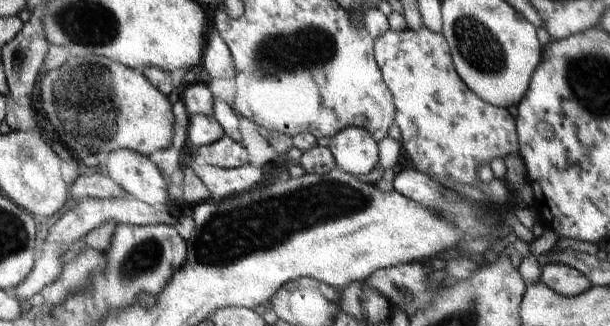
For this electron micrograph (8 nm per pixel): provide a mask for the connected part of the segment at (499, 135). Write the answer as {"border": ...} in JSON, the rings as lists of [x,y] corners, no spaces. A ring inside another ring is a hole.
{"border":[[[424,27],[418,31],[388,30],[373,41],[373,50],[382,79],[393,95],[394,124],[400,128],[400,142],[404,151],[408,153],[412,165],[420,173],[427,176],[438,175],[444,180],[450,177],[458,183],[474,187],[476,182],[480,182],[477,174],[480,164],[490,164],[495,157],[503,158],[519,151],[515,117],[510,115],[507,109],[486,103],[473,91],[468,91],[464,81],[454,71],[450,46],[443,34],[434,33]]]}

